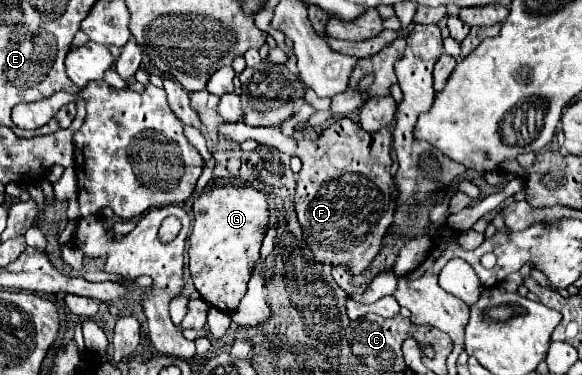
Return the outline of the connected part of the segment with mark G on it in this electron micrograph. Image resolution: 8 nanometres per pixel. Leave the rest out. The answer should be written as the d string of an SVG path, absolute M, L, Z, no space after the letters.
M253 187L205 189L193 203L193 231L189 237L189 269L201 297L221 311L235 311L247 291L247 281L259 261L267 227L267 197Z

